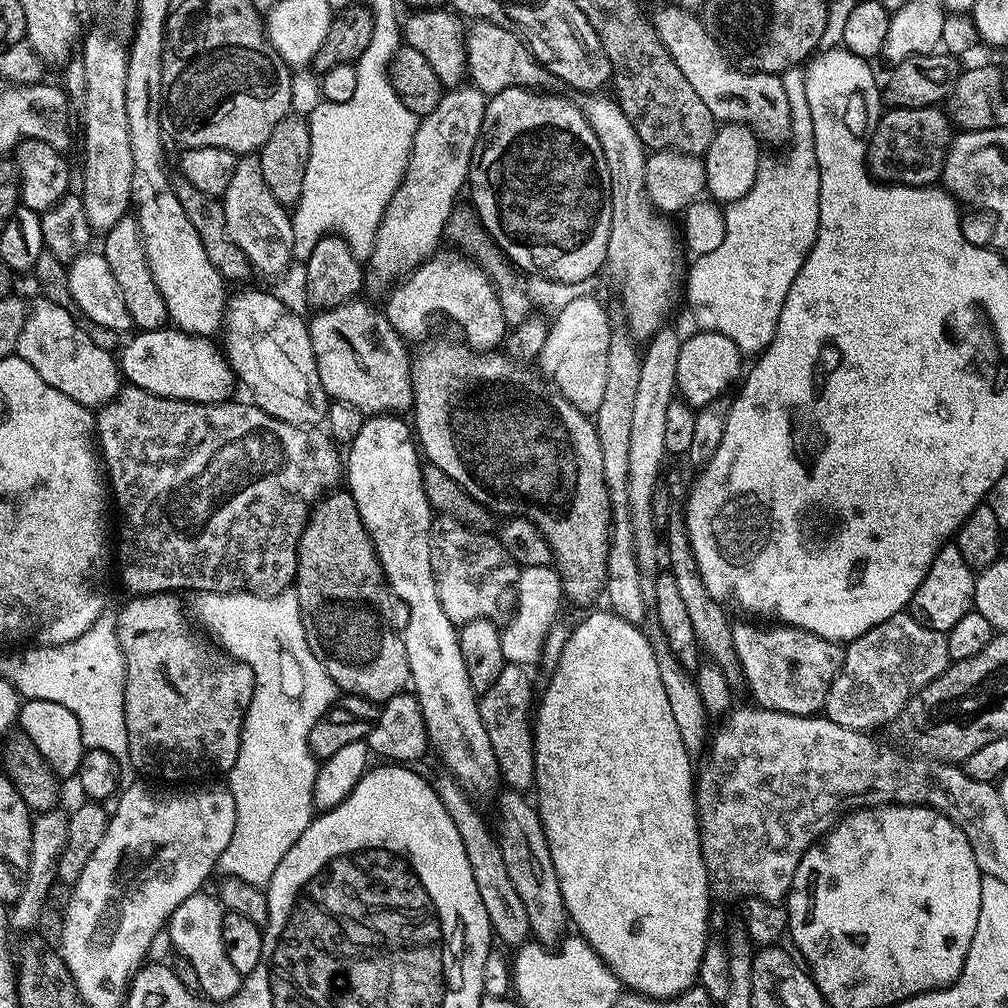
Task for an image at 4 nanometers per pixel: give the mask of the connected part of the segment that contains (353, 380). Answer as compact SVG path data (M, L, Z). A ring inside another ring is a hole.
M353 298L347 300L344 304L335 305L332 308L325 308L316 312L317 316L313 320L307 321L308 334L310 336L310 346L314 350L314 362L318 370L318 378L322 382L324 392L332 400L338 402L346 402L350 406L358 406L358 410L362 410L366 414L400 414L411 409L412 406L412 368L410 365L410 352L406 347L405 341L396 333L394 326L390 326L390 322L384 317L383 311L379 307L376 308L372 304L367 304L364 298Z

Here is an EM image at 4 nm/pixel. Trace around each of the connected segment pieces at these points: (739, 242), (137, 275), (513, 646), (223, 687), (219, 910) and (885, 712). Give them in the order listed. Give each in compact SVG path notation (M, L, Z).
M803 67L791 68L790 70L786 70L780 76L780 81L782 82L783 88L786 90L786 98L790 102L790 114L792 115L792 135L790 137L790 145L792 144L792 149L789 150L788 154L785 156L784 161L775 164L774 161L765 159L763 163L761 163L760 168L757 170L757 179L754 182L753 186L750 187L750 190L744 197L738 198L737 201L729 203L727 207L723 209L724 220L725 220L725 237L723 241L720 243L719 247L716 247L715 250L711 251L710 254L702 254L701 256L695 257L691 262L692 265L688 268L688 308L692 311L692 316L696 319L695 327L699 329L701 332L717 332L718 334L722 334L726 338L730 338L730 342L734 342L734 346L738 346L738 350L745 357L755 358L760 355L764 349L769 348L772 345L772 339L776 337L776 327L778 326L778 314L782 314L782 306L780 304L780 300L786 302L786 294L790 290L790 285L788 285L788 280L794 282L794 278L798 274L798 270L802 266L802 262L808 256L808 252L814 246L814 242L816 241L816 235L818 234L818 226L820 223L818 222L818 198L820 197L820 171L818 170L818 158L816 157L816 143L814 142L814 122L810 122L810 102L806 102L806 90L808 87L806 86L806 71Z
M135 215L123 216L114 226L103 233L102 251L114 279L118 281L118 290L122 290L122 298L126 302L126 311L130 313L133 329L141 332L153 332L169 323L166 302L162 302L162 294L158 286L154 286L154 274L150 274L150 266L144 249L144 239Z
M552 564L546 566L526 566L521 568L520 576L514 585L516 609L508 620L508 625L500 628L502 638L502 654L509 664L521 666L539 665L544 653L544 643L552 625L557 621L556 614L560 610L560 602L564 602L564 581Z
M157 593L151 596L132 598L132 601L125 606L120 612L120 617L114 620L116 626L116 637L120 643L120 653L124 656L125 674L127 680L125 682L125 734L127 736L127 744L129 746L129 762L137 773L146 775L148 778L156 778L152 776L161 776L164 782L184 782L187 776L212 776L215 772L227 774L234 766L234 762L238 758L238 750L240 749L240 739L242 738L242 730L244 729L244 719L248 713L248 707L252 701L254 694L254 674L250 670L250 666L239 662L227 662L221 668L207 668L204 665L204 656L200 653L198 645L194 644L190 637L184 636L184 622L180 616L180 612L176 609L175 600L171 595L165 593Z
M201 890L186 898L182 906L172 912L166 931L175 955L194 966L202 982L203 995L209 1000L230 1000L242 987L242 978L238 970L234 970L230 958L226 958L226 948L222 946L222 918L226 909L215 895L207 896L206 893Z
M907 611L886 618L844 648L844 663L832 679L823 715L838 726L871 733L903 713L913 696L946 671L949 666L948 638L919 624Z

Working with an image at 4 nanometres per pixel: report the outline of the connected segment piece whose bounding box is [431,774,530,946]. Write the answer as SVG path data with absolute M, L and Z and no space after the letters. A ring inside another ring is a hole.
M451 774L443 775L437 780L433 779L431 786L438 794L438 802L446 806L446 814L450 814L454 827L462 838L470 870L474 873L474 883L478 886L478 894L482 894L482 906L486 906L486 915L490 917L495 939L504 946L519 946L529 939L530 918L526 918L526 906L522 906L522 898L518 898L510 882L510 874L506 870L505 860L502 859L502 850L496 841L493 825L489 821L487 824L483 814L472 805L472 800L468 797L471 795L464 785Z

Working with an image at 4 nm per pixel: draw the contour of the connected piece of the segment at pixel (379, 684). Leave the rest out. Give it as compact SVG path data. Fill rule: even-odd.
M336 491L320 496L312 505L308 522L300 534L300 543L296 546L294 591L300 607L302 630L314 658L322 662L326 674L334 678L341 693L383 702L409 687L406 646L398 624L392 621L392 590L385 581L376 547L360 520L358 506L351 492Z

